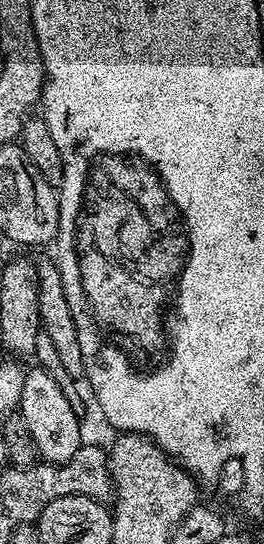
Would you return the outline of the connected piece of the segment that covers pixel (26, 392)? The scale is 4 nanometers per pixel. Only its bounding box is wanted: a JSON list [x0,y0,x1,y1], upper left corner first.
[18,365,82,463]

